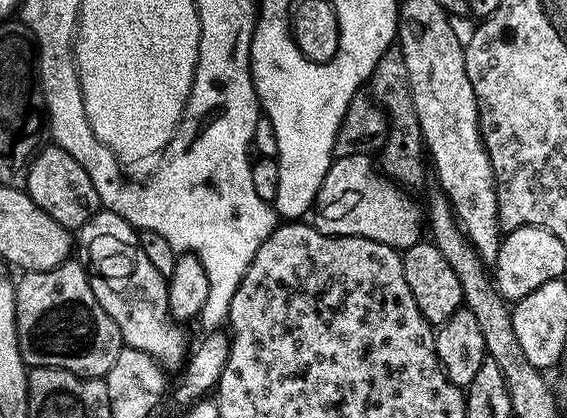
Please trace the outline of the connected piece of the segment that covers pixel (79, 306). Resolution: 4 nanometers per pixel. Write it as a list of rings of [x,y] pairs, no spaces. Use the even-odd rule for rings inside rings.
[[[69,258],[56,268],[45,272],[29,272],[21,275],[21,280],[16,284],[16,334],[20,338],[20,353],[29,365],[41,368],[64,368],[68,372],[77,372],[79,376],[90,376],[93,378],[107,377],[110,366],[118,362],[118,354],[122,347],[122,340],[92,340],[90,332],[76,330],[76,322],[102,320],[104,307],[98,302],[94,290],[88,281],[89,275],[83,263],[75,264],[75,259]],[[84,340],[90,342],[90,348],[84,346]]]

